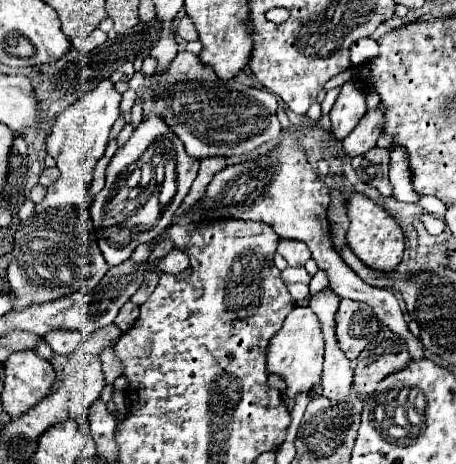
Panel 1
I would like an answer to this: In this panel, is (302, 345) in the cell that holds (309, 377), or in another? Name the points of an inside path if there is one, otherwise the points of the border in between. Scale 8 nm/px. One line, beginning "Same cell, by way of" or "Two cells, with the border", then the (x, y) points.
Same cell, by way of (306, 361)

